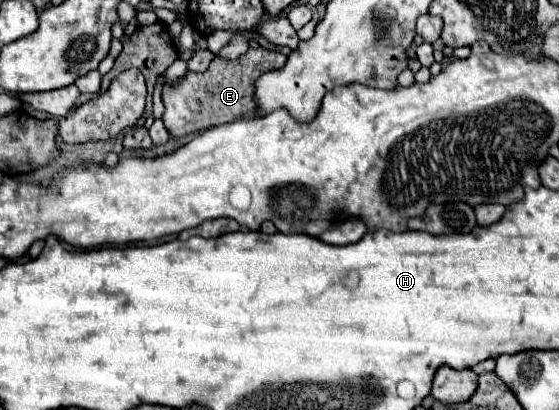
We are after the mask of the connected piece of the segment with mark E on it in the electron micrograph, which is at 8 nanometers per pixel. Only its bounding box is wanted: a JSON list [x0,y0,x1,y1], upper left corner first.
[162,47,286,137]

